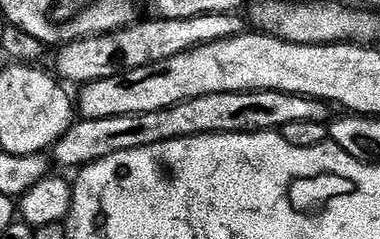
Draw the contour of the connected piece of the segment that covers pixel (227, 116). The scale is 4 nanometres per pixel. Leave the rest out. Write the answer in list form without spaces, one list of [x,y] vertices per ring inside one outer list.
[[[239,91],[238,93],[210,93],[206,97],[194,97],[190,101],[182,101],[178,105],[170,105],[166,109],[158,109],[154,113],[138,113],[137,115],[119,115],[118,117],[102,117],[101,119],[81,118],[73,122],[68,132],[61,137],[52,148],[50,155],[56,158],[60,167],[76,167],[83,169],[91,163],[102,161],[102,157],[110,157],[114,153],[122,153],[126,149],[142,149],[146,145],[154,145],[162,141],[185,139],[195,135],[252,135],[256,131],[274,131],[285,129],[291,123],[320,123],[327,120],[329,108],[319,99],[307,99],[304,95],[291,95],[281,91]]]

